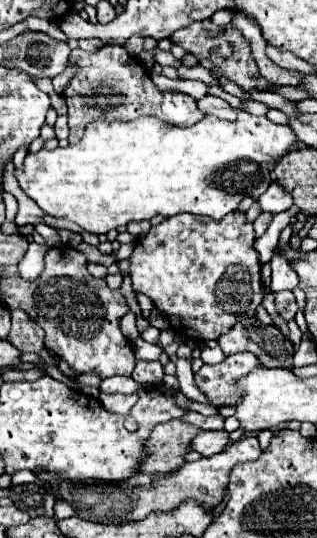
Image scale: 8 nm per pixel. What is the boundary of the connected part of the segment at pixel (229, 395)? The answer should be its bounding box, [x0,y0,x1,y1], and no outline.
[194,353,260,409]

